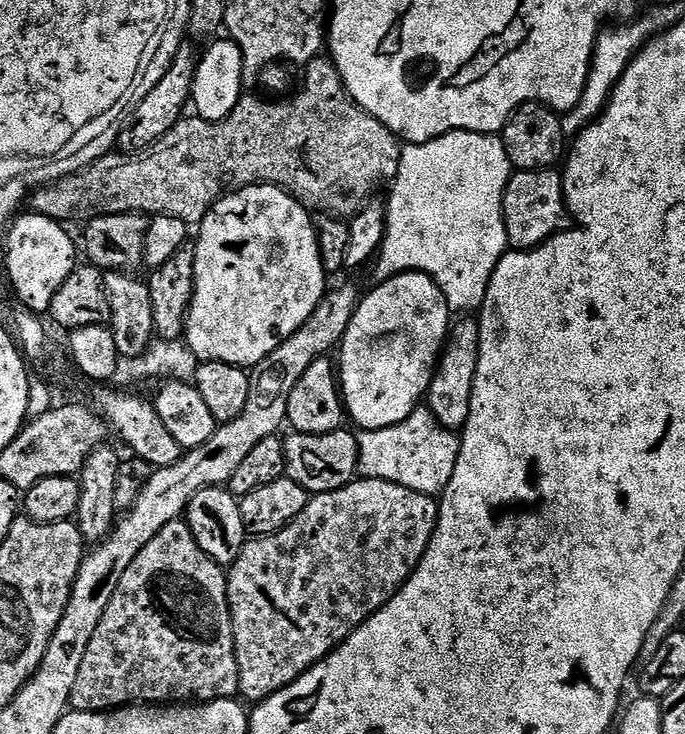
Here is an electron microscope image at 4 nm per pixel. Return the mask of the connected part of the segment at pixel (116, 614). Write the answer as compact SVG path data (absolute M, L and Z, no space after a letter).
M183 519L174 520L162 527L161 532L141 550L117 583L117 589L114 590L113 597L106 606L106 614L102 614L102 622L98 622L98 630L94 630L94 638L90 638L90 646L86 646L86 655L82 658L82 666L78 669L78 679L74 681L74 690L70 694L71 711L111 712L114 708L127 708L129 704L175 706L185 702L226 700L235 697L239 690L240 675L236 661L232 615L228 605L228 578L225 569L212 561L202 550L202 546L198 546L190 526Z

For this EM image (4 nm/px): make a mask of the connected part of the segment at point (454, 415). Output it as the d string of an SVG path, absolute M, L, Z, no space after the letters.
M460 318L451 325L450 335L438 361L438 371L426 393L426 407L442 428L463 429L470 414L470 398L474 386L474 374L480 357L480 326L475 319Z

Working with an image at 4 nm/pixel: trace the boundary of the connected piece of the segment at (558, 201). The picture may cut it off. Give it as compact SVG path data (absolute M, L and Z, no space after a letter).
M556 168L513 171L504 191L504 225L509 249L528 252L547 242L557 232L565 231L569 220L568 202L564 199L564 177Z

